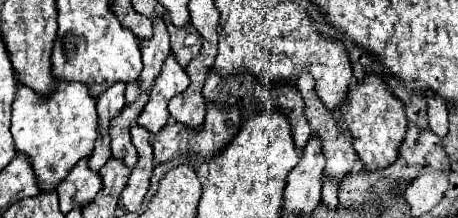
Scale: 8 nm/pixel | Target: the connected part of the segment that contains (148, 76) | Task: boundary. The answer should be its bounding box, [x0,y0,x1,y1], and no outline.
[126,17,170,103]

